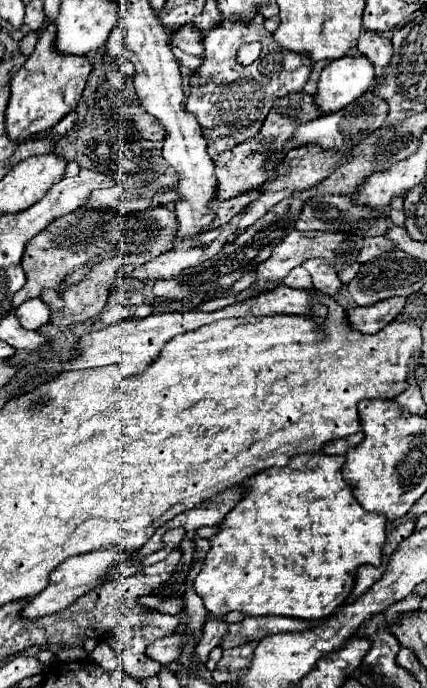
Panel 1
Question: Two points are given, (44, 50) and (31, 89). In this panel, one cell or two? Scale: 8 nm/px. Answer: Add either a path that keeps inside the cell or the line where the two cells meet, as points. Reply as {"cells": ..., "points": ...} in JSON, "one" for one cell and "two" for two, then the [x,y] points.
{"cells":"one","points":[[48,83]]}

